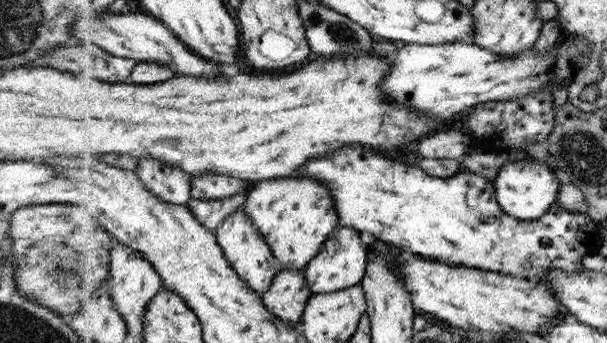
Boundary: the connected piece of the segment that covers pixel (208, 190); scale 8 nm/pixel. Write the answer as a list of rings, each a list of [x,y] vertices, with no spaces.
[[[212,173],[194,177],[193,184],[194,198],[206,200],[250,195],[256,188],[253,181]]]

